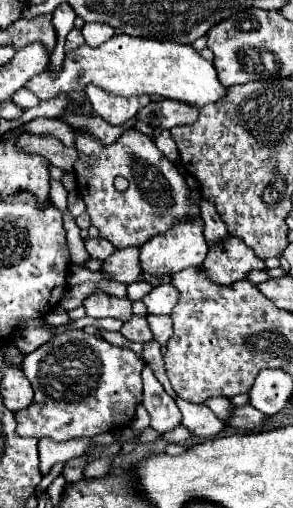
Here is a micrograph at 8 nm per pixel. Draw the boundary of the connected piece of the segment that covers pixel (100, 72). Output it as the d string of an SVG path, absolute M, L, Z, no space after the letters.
M120 34L110 38L110 42L90 48L88 44L66 54L60 70L44 70L24 84L40 100L56 98L58 94L70 96L74 92L84 92L88 84L102 88L116 96L140 96L158 94L172 100L182 100L202 108L204 104L222 98L226 88L218 82L212 62L204 60L192 46L160 42L150 38L138 38L130 34Z

